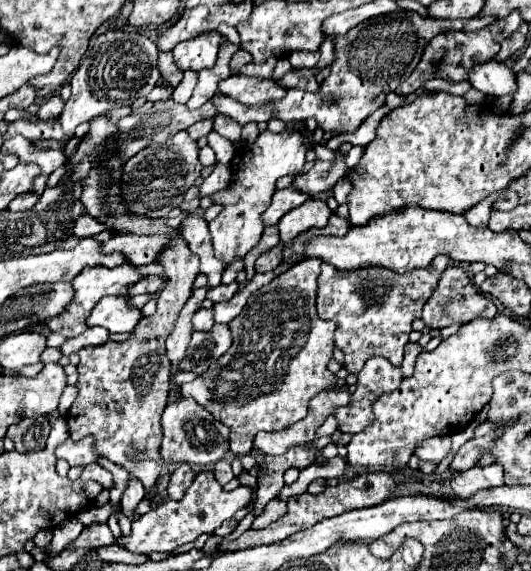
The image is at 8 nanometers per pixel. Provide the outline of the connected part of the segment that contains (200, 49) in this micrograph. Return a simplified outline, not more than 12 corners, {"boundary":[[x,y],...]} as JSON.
{"boundary":[[217,31],[177,43],[173,57],[183,71],[213,67]]}

